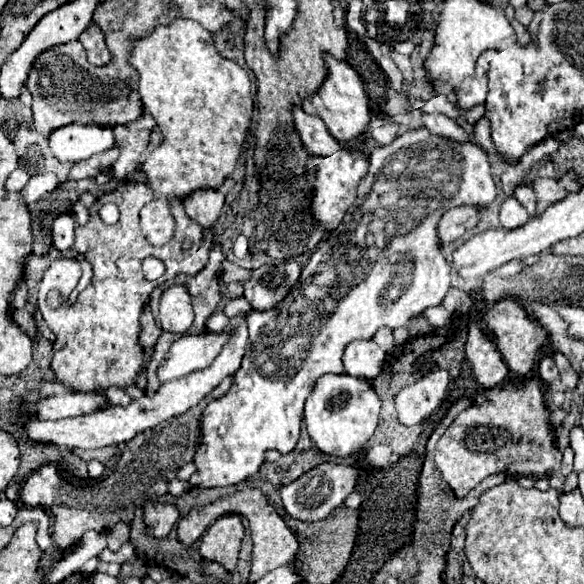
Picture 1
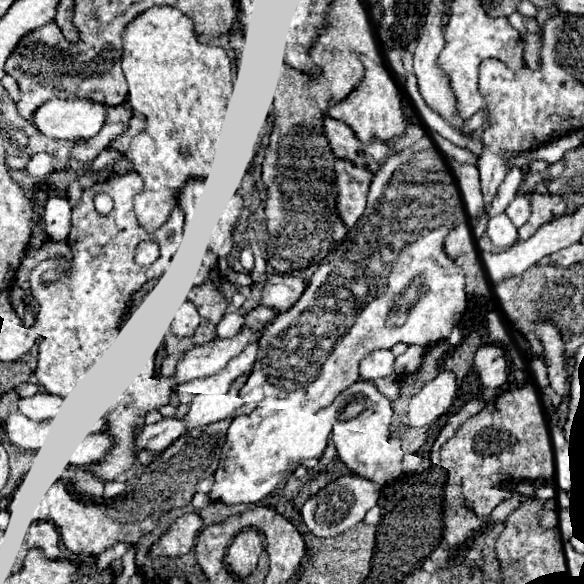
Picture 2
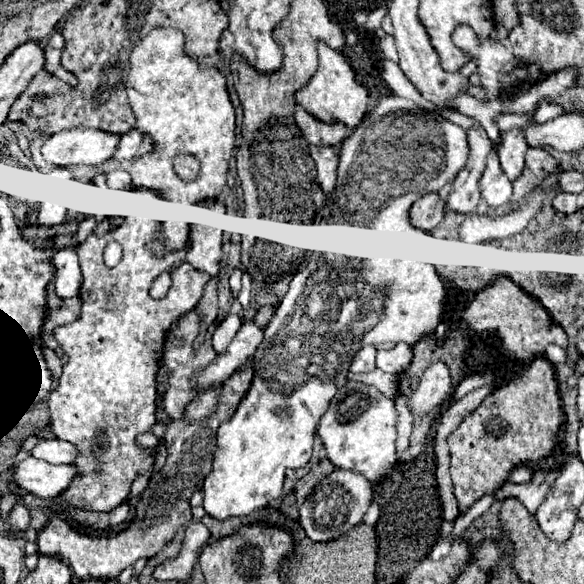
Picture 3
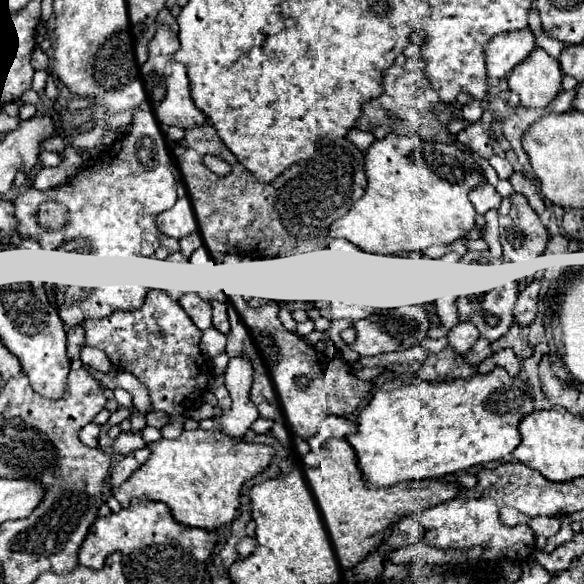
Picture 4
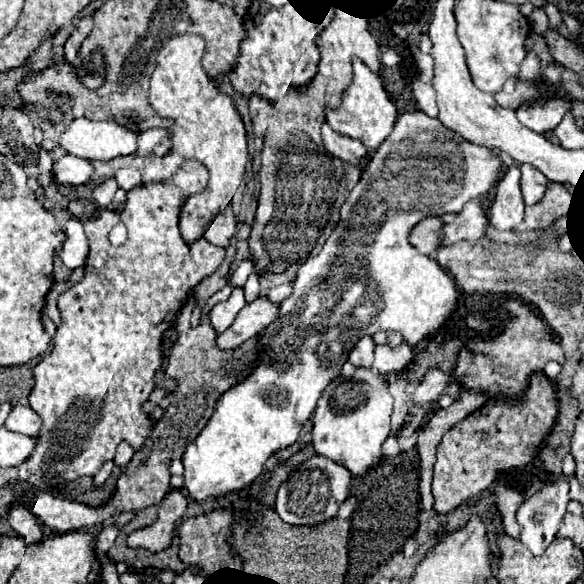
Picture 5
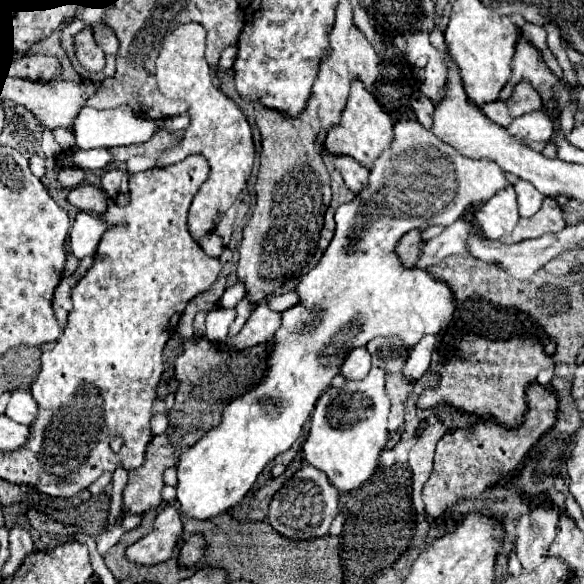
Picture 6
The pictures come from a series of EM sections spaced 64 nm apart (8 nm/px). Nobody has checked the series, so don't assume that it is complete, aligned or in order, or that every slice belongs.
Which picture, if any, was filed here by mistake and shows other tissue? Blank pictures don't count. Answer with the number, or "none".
4

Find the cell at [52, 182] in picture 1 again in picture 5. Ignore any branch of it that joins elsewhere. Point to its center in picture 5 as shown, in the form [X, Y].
[71, 172]

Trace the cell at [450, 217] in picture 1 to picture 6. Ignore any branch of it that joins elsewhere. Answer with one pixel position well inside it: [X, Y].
[412, 245]

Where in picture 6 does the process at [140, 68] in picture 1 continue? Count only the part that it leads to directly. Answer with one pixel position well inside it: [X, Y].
[219, 130]

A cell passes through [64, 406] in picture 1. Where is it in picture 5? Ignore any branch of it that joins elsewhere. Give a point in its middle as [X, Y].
[25, 421]

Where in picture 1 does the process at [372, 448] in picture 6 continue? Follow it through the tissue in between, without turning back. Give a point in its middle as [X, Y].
[341, 414]

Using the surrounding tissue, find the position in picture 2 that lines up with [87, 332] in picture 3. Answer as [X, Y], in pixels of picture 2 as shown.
[69, 282]

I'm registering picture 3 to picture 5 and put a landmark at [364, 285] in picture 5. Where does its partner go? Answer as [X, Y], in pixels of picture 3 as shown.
[358, 297]

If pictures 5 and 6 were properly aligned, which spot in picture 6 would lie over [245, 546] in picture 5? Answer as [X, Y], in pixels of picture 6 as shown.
[240, 557]

